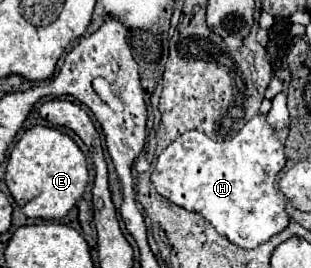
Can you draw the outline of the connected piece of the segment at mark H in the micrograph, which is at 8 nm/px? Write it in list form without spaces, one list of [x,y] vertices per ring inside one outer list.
[[[257,114],[231,140],[215,142],[197,130],[181,134],[161,152],[151,182],[163,198],[195,210],[233,244],[257,248],[289,226],[285,198],[277,190],[277,174],[286,162],[275,130],[263,114]]]

